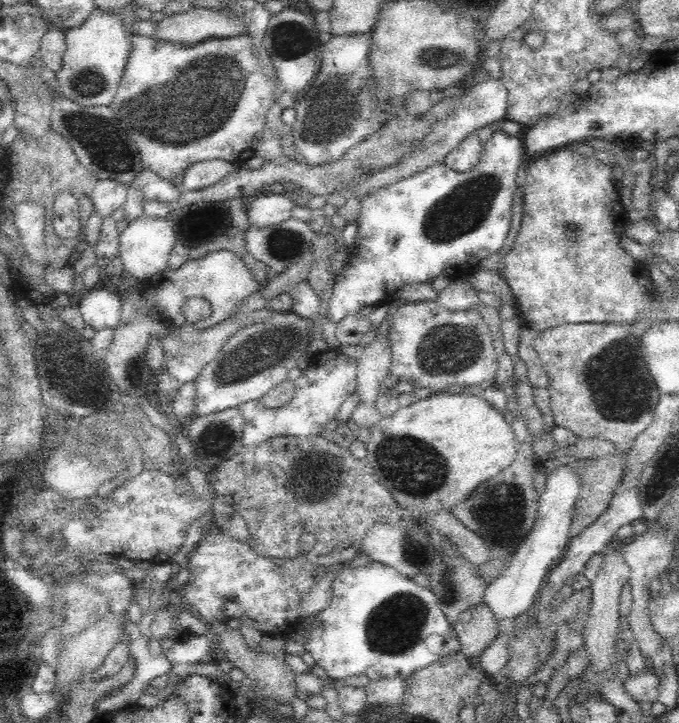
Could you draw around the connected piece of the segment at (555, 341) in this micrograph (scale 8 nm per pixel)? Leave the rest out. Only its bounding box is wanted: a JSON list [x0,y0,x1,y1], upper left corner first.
[520,322,662,456]

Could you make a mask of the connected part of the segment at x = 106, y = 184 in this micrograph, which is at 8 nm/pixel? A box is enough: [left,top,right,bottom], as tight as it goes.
[92,180,128,218]

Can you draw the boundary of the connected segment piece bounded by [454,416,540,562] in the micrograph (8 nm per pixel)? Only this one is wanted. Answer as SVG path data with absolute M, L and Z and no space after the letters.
M520 416L512 418L512 430L514 430L514 436L518 442L516 460L506 470L502 470L502 474L498 474L498 476L490 478L490 482L484 482L482 486L478 486L466 498L466 502L454 506L454 518L484 538L492 560L498 558L504 562L510 562L514 558L514 550L518 550L518 544L522 542L522 538L526 538L526 534L532 530L532 526L536 522L538 498L540 498L532 484L534 474L540 470L540 460L536 460L534 450L532 450L534 434L530 434L530 430L526 428L526 424Z

